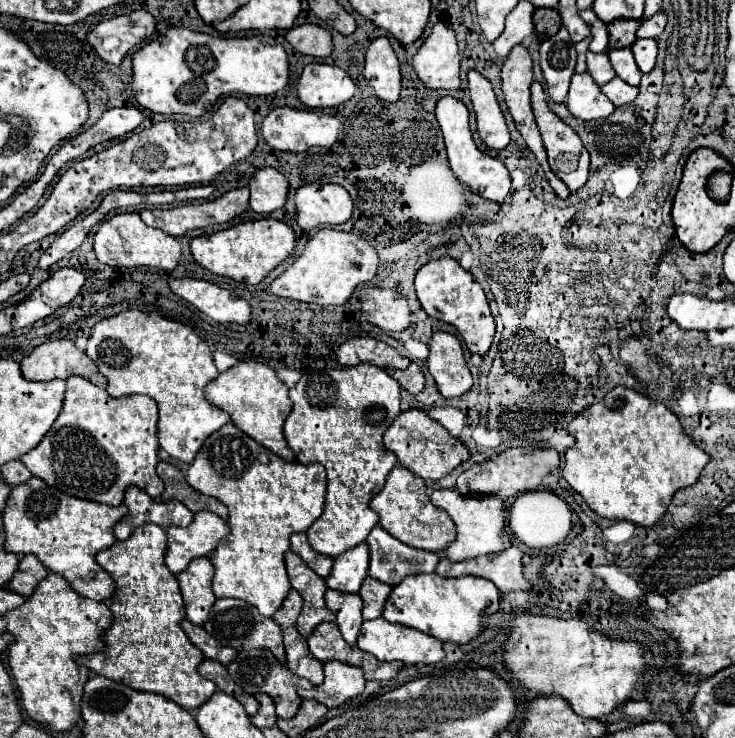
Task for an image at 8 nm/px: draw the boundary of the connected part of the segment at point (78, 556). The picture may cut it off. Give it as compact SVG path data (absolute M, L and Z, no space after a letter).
M30 478L24 484L12 488L4 516L4 550L12 554L34 554L50 572L64 576L74 592L84 598L104 602L110 598L114 584L112 578L96 564L96 552L110 548L116 542L112 526L126 516L122 506L106 506L98 502L86 502L74 496L54 492L44 480Z

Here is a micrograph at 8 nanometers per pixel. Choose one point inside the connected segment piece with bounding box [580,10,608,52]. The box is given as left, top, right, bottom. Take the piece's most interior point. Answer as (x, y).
(599, 42)

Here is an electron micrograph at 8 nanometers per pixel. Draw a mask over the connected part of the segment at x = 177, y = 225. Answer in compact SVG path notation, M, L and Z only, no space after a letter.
M238 188L238 190L230 190L224 196L212 200L212 202L202 202L202 204L184 204L184 206L176 206L176 208L168 208L168 210L150 210L150 208L142 208L138 214L140 218L152 226L152 228L160 228L172 236L184 236L190 230L196 228L206 228L206 226L214 226L214 224L224 224L230 222L232 218L236 218L238 214L242 214L248 208L248 198L250 192L248 188Z

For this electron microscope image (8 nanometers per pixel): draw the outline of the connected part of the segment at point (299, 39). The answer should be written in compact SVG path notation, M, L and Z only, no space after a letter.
M302 24L290 28L286 40L302 54L310 54L316 58L328 58L332 54L332 36L318 24Z

